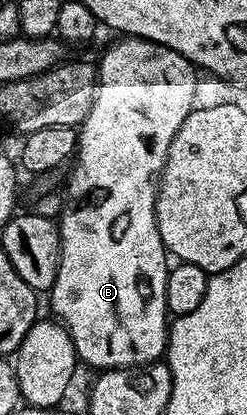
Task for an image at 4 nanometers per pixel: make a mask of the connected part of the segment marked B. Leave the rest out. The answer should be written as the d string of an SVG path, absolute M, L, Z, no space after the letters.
M123 37L102 58L102 63L97 63L98 87L94 93L94 103L83 120L78 130L78 149L76 161L73 163L74 171L66 182L62 213L57 219L58 235L62 241L62 251L58 261L58 271L54 286L48 291L50 306L54 309L53 317L66 327L74 345L74 352L83 363L98 366L99 371L120 370L123 366L144 366L157 362L166 353L166 339L168 337L168 311L166 308L166 276L168 273L168 251L162 242L162 237L156 224L156 208L154 199L156 187L164 164L166 153L184 120L195 109L194 93L198 90L198 82L194 79L196 68L180 52L167 46L157 46L155 42L147 42L145 38Z

